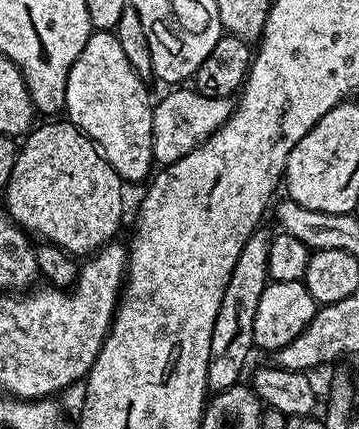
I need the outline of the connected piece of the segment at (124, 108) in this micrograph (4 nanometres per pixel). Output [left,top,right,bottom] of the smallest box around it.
[65,31,156,183]

